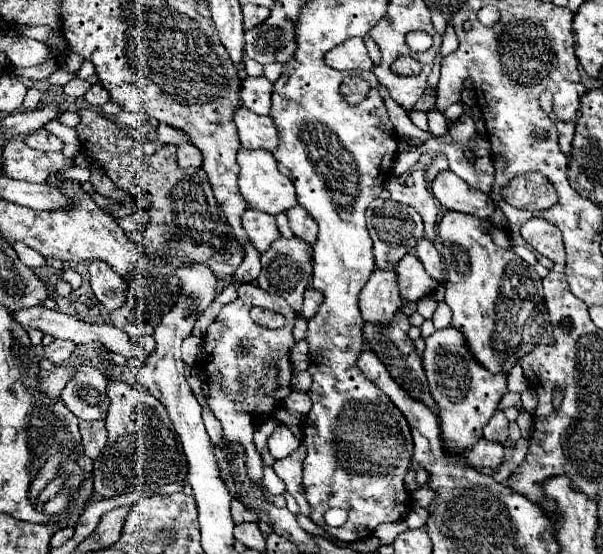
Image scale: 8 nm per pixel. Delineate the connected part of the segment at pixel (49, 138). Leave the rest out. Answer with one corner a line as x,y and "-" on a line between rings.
39,129
35,133
31,133
25,143
33,149
41,151
61,151
63,149
63,142
57,139
54,135
49,135
45,129

